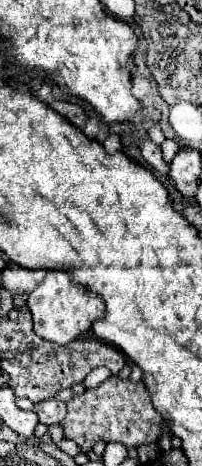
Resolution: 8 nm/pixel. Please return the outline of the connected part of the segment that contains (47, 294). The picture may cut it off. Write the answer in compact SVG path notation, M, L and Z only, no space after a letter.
M48 271L44 281L28 295L28 309L32 313L34 331L58 345L74 341L80 333L88 331L92 323L104 317L104 301L98 293L92 293L88 287L76 283L66 271Z

